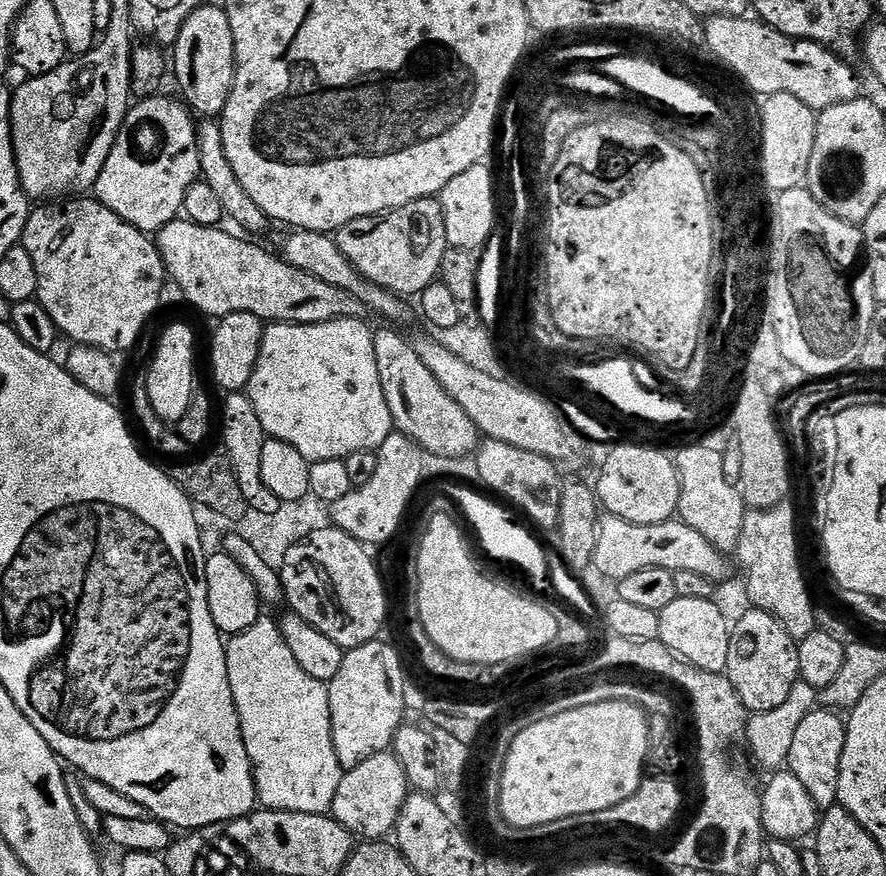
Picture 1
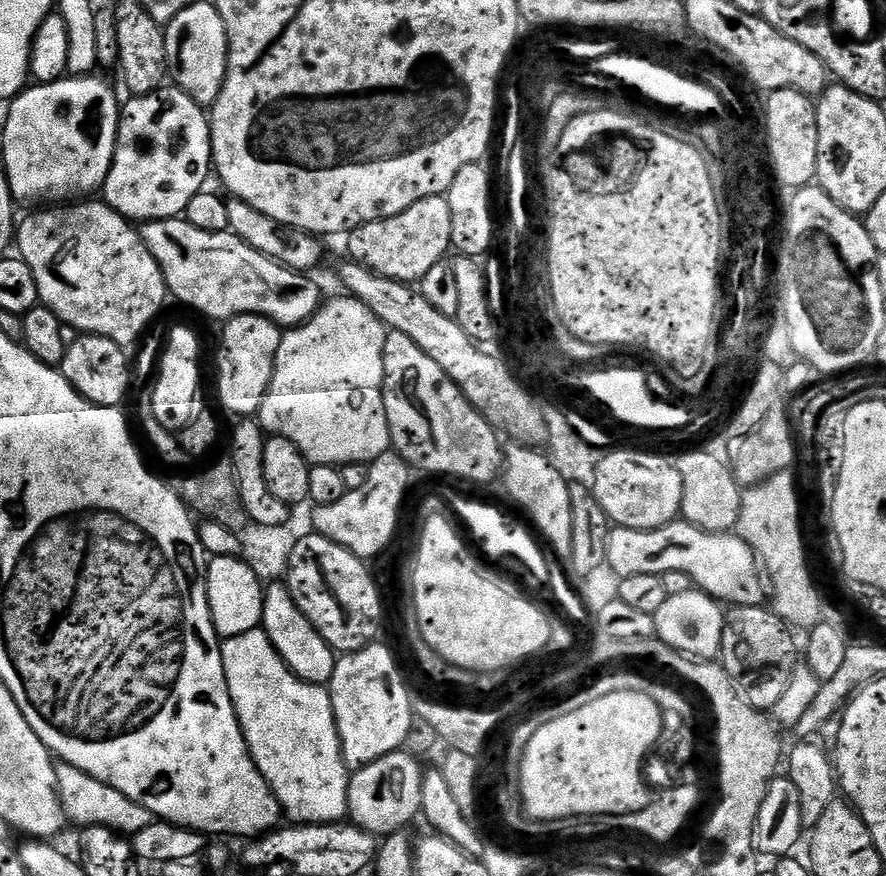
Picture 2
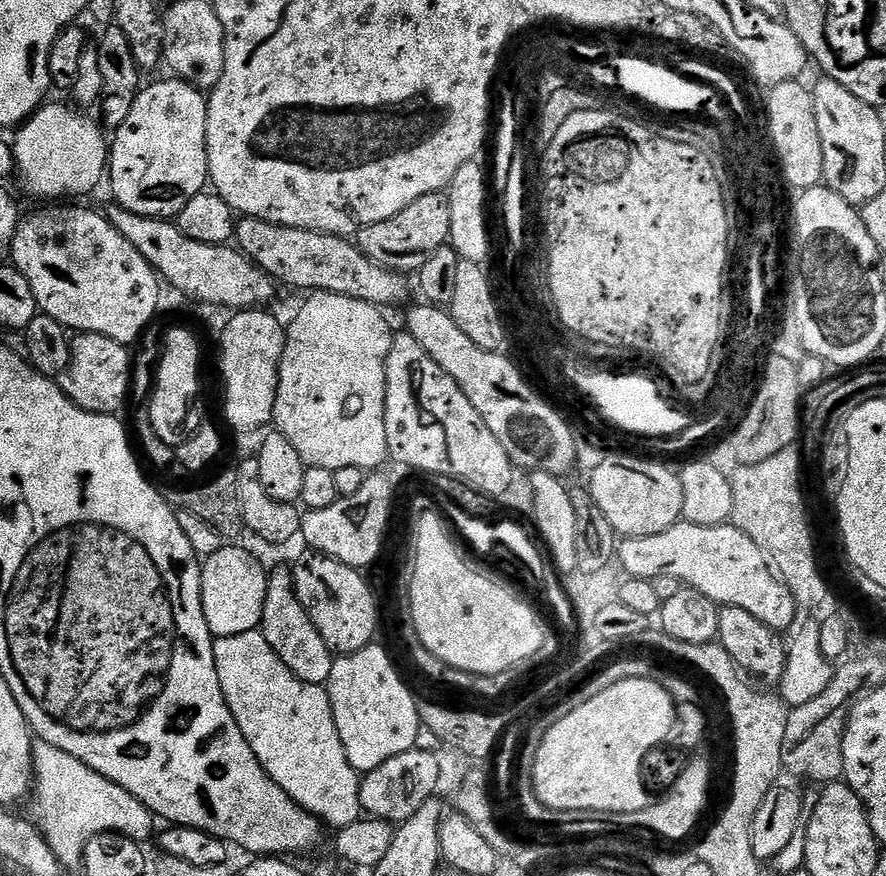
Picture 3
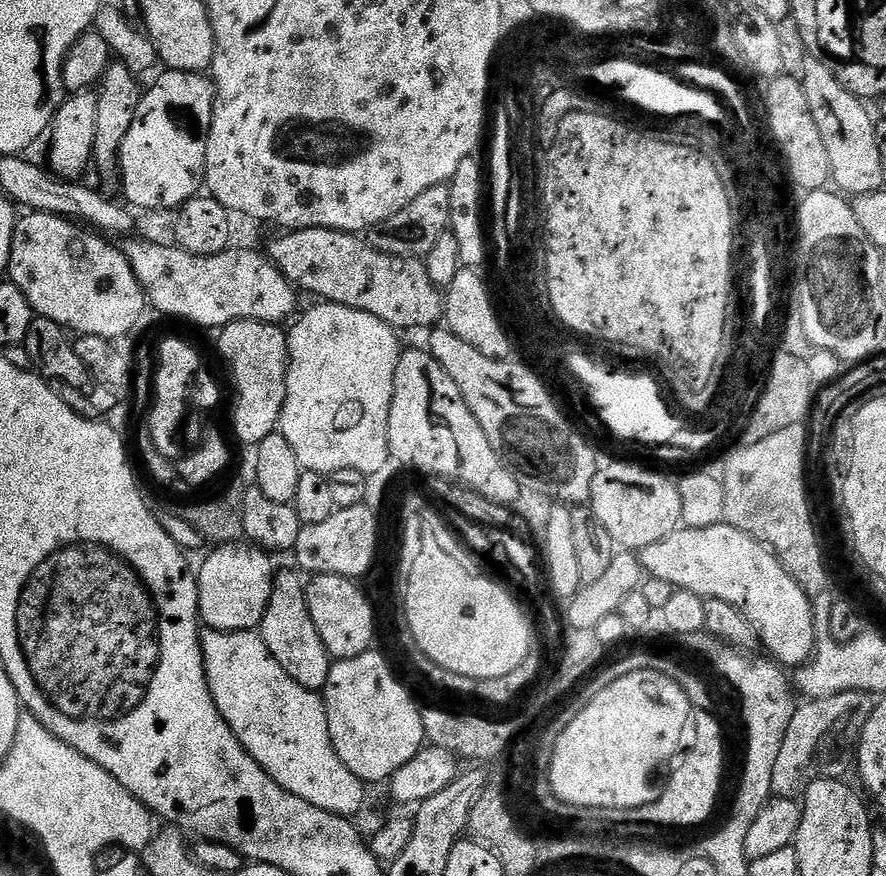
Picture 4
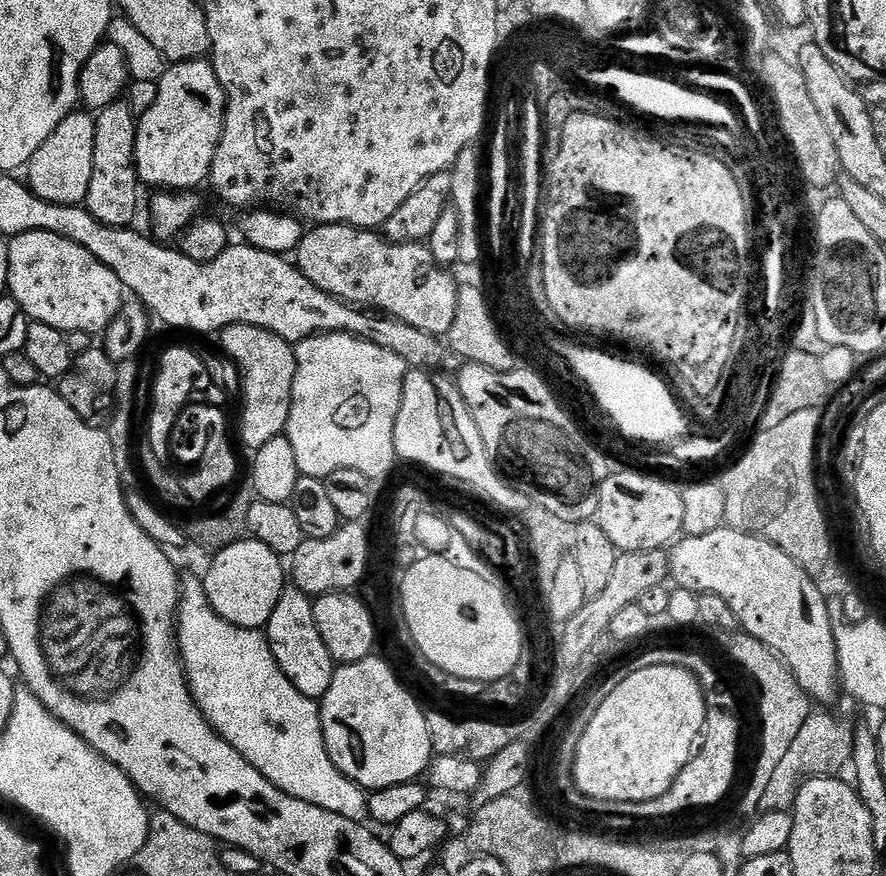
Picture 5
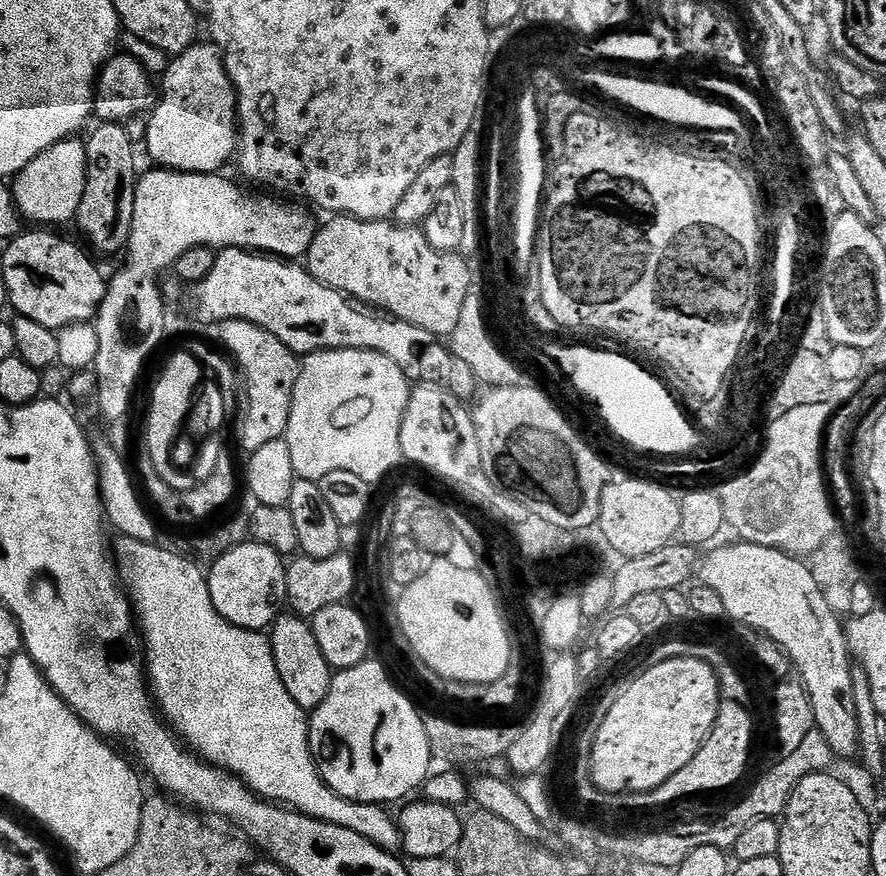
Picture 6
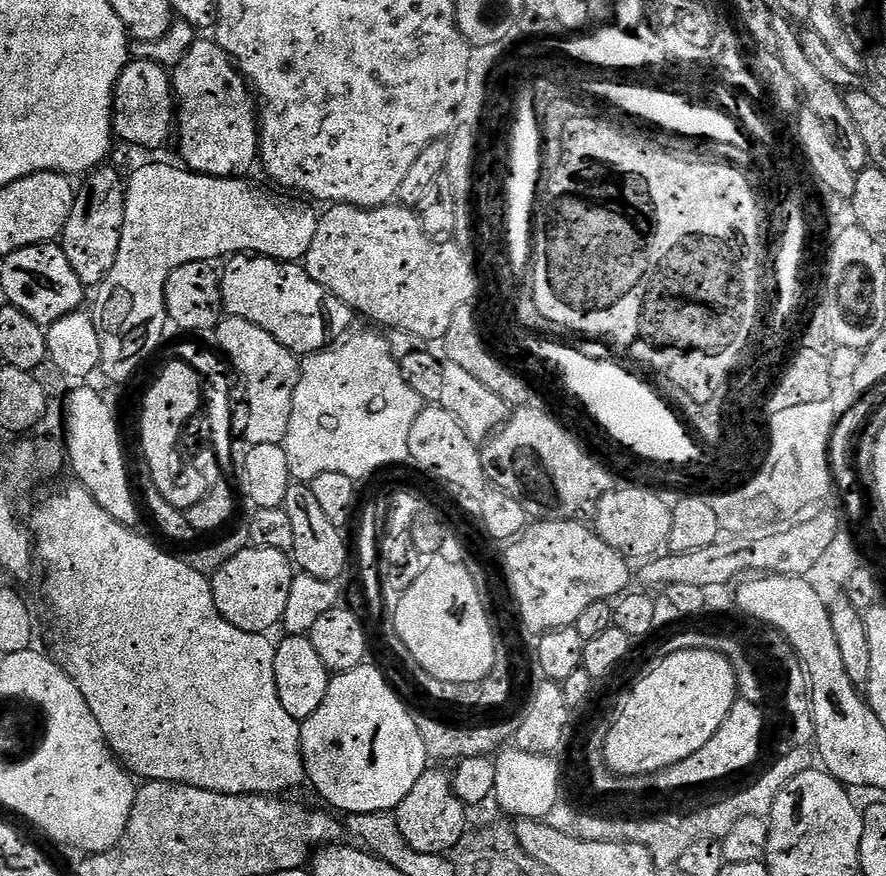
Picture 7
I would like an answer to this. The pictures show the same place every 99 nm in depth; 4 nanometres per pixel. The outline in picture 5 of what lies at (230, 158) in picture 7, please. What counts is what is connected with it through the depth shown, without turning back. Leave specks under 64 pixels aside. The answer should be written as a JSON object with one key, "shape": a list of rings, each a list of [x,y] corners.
{"shape":[[[208,58],[165,67],[155,88],[156,97],[144,116],[142,112],[136,126],[136,173],[140,175],[140,183],[156,188],[152,190],[196,190],[203,180],[205,183],[211,177],[214,154],[222,138],[226,107],[224,88],[218,82],[218,74]]]}

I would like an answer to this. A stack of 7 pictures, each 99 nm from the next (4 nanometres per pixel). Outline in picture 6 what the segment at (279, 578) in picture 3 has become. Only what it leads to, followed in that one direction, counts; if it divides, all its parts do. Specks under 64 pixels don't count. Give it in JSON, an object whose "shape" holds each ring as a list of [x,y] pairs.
{"shape":[[[295,614],[287,615],[281,615],[271,625],[272,657],[290,698],[294,698],[294,702],[298,702],[300,708],[314,710],[326,698],[334,672],[328,667],[326,658],[318,646],[318,638],[314,638],[311,623]]]}

